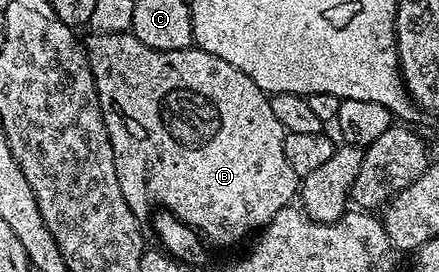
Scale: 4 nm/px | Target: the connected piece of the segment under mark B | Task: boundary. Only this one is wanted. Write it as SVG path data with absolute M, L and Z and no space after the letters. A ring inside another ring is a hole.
M94 31L89 35L91 37L84 41L84 48L94 76L94 86L98 92L102 116L109 122L106 130L114 152L118 186L128 207L132 207L132 211L137 217L149 218L155 207L161 207L172 211L185 225L190 225L193 229L198 230L211 246L234 245L249 229L258 231L265 227L272 219L272 215L276 215L276 211L287 208L293 202L290 200L293 197L295 200L299 196L300 179L296 175L296 171L292 171L288 159L284 159L284 139L287 132L282 128L280 119L276 119L267 93L256 83L252 83L252 79L248 79L248 75L244 75L244 71L232 67L232 63L224 63L224 59L197 47L180 51L156 51L152 47L144 47L144 43L140 43L140 39L136 39L134 34L129 31L120 33Z

